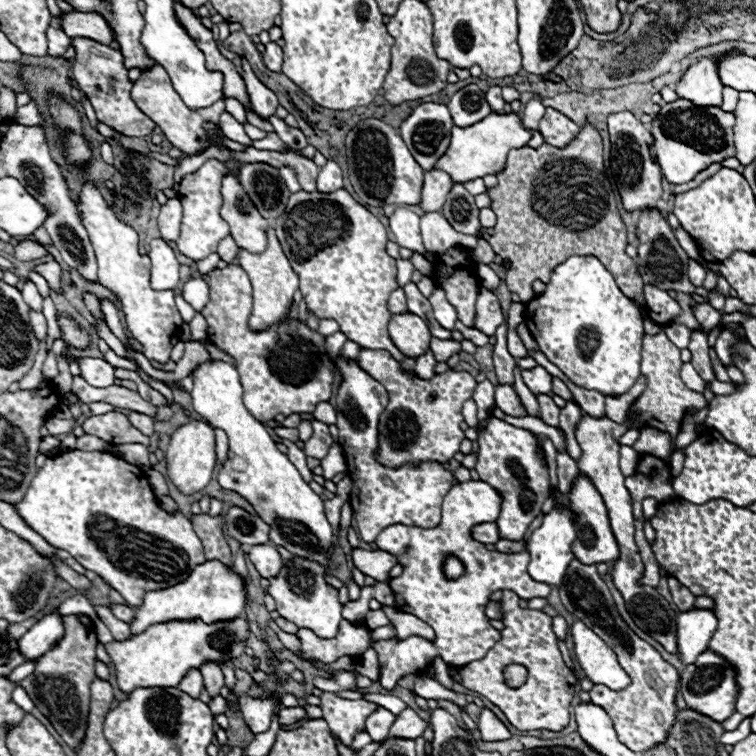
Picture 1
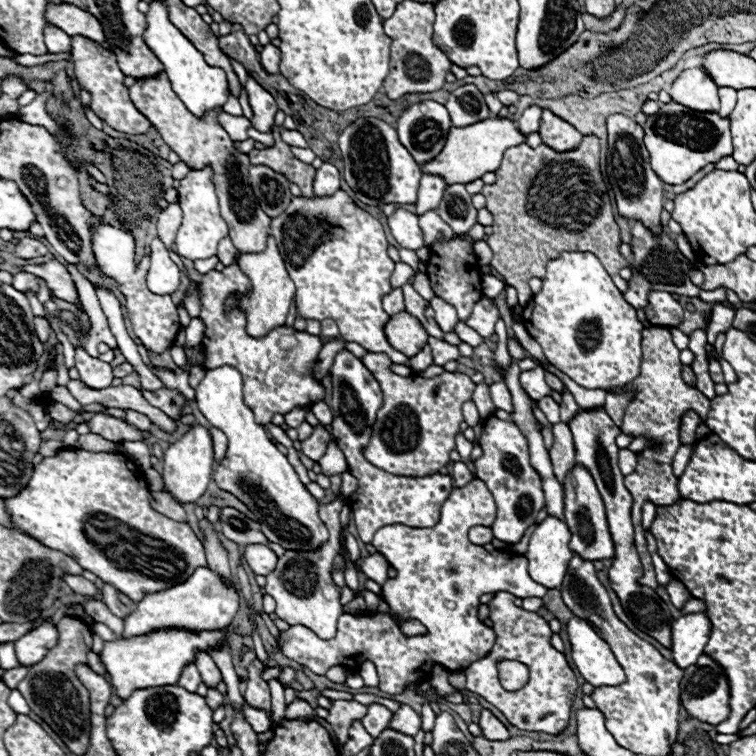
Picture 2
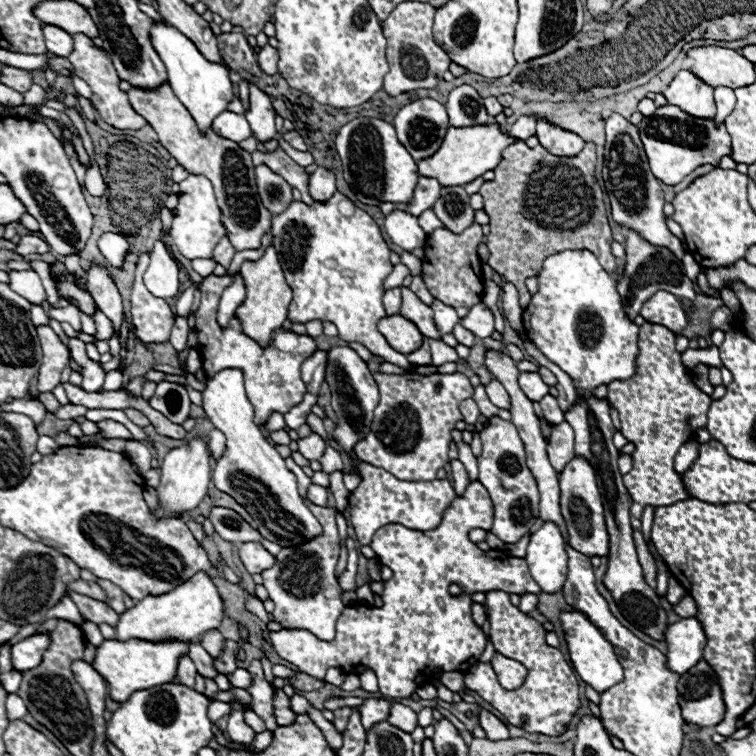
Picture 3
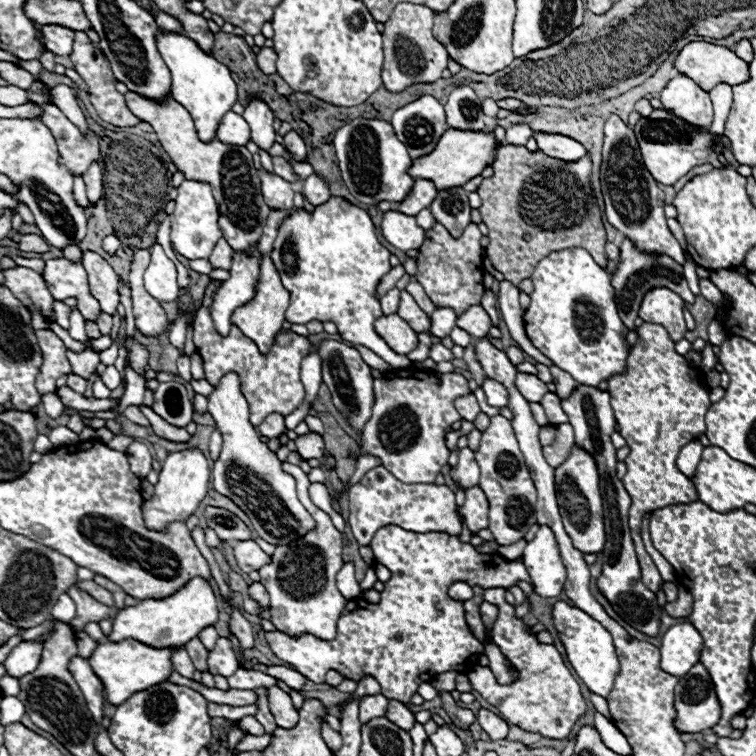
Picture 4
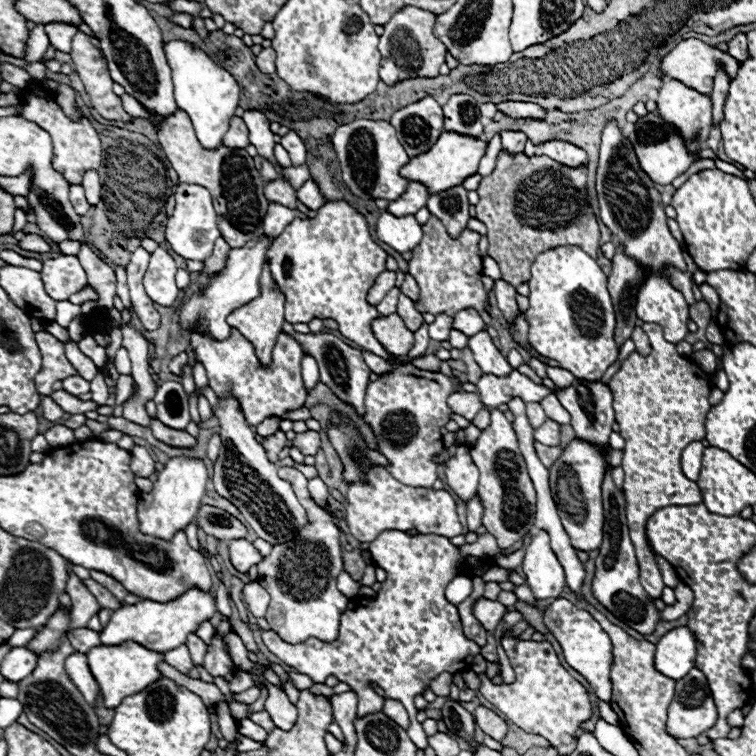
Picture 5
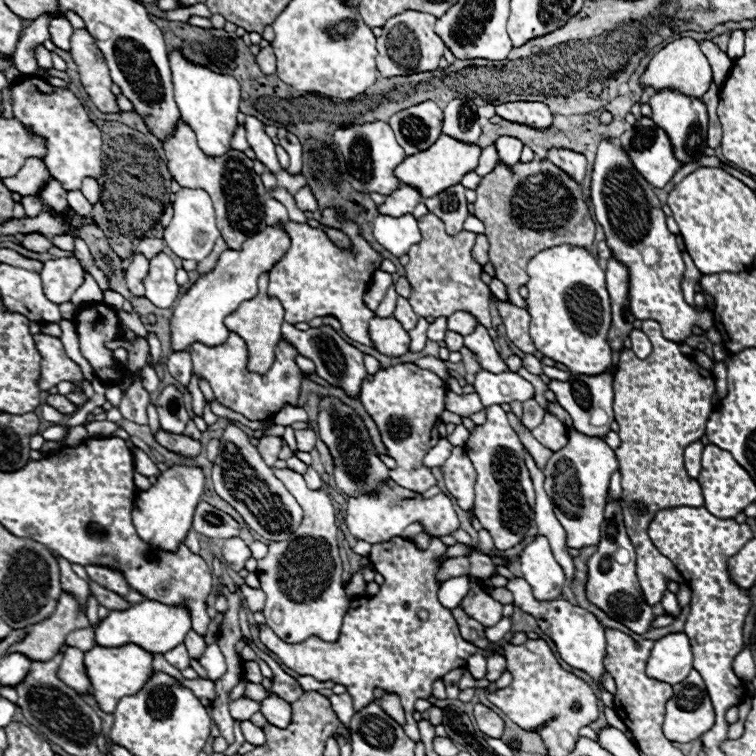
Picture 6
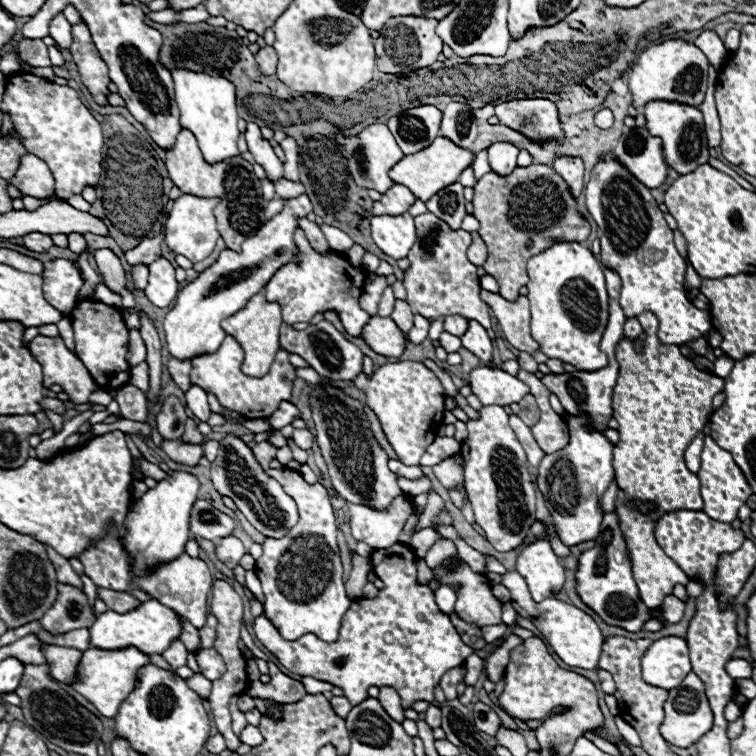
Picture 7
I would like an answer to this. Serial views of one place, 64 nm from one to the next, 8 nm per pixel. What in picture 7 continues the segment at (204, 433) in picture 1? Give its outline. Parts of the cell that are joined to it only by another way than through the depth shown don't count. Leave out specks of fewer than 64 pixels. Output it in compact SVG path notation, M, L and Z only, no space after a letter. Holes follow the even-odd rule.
M172 472L164 480L160 480L154 488L150 488L142 498L132 504L128 512L128 534L126 534L126 548L132 554L136 574L144 576L154 564L170 562L172 558L184 552L184 544L190 538L188 520L194 502L198 500L200 482L190 472Z

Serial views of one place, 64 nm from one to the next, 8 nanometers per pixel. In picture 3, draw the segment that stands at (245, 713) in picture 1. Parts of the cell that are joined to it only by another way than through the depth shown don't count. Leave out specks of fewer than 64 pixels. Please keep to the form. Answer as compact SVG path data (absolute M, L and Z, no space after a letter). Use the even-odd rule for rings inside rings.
M246 710L246 714L244 714L244 720L246 720L246 724L256 732L256 734L260 734L260 732L264 732L266 730L266 724L264 724L264 720L254 712L254 710Z

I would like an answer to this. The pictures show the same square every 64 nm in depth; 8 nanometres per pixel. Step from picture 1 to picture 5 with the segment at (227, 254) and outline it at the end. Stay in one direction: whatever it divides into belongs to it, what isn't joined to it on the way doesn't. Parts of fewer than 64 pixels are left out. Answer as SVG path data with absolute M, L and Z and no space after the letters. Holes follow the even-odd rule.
M218 238L216 244L214 244L214 252L204 260L204 272L206 274L220 272L224 268L224 264L226 264L228 252L230 252L230 246L226 244L226 240L224 238Z

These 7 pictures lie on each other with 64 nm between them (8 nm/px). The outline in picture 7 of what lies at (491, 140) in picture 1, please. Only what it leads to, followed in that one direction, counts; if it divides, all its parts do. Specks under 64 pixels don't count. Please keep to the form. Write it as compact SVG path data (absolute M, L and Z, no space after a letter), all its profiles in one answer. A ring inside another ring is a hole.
M438 136L426 150L420 150L416 154L410 154L410 156L404 156L392 170L390 170L390 178L396 182L396 184L402 184L406 188L410 188L418 200L426 202L428 198L432 198L434 194L438 194L444 186L450 186L452 182L458 182L460 174L472 166L474 162L474 152L466 150L466 148L460 148L456 146L452 140L448 138L442 138Z

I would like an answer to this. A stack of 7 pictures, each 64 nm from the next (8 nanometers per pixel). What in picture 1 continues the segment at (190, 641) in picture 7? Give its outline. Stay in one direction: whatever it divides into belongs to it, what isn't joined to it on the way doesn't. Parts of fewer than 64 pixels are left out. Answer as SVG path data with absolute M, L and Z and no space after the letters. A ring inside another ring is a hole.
M210 662L208 666L202 666L200 672L202 672L202 676L204 676L204 684L206 684L208 694L210 694L212 698L218 696L218 694L220 694L220 688L224 686L224 674L222 674L220 666L216 666L216 664Z

